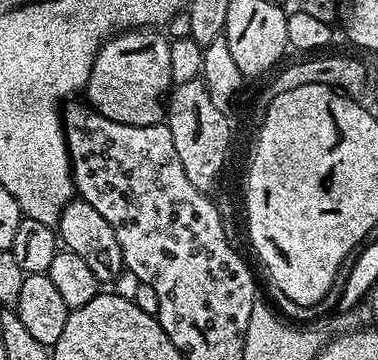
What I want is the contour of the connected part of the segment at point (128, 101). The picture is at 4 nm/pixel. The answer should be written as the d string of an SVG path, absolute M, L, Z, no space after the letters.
M132 28L106 39L93 60L93 68L85 87L90 109L109 120L117 120L117 124L160 125L165 118L165 99L173 86L169 72L170 47L170 41L155 28Z

